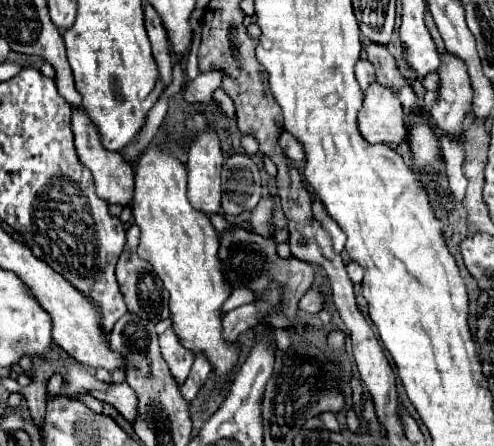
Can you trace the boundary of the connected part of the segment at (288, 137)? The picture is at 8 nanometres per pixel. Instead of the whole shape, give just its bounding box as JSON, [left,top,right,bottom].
[280,132,304,162]

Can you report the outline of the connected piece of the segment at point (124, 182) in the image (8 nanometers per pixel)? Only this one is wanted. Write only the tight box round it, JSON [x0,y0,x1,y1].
[72,110,134,206]

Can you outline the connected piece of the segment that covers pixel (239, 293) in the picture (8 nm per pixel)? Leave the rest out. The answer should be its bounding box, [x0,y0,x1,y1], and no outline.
[224,288,256,312]

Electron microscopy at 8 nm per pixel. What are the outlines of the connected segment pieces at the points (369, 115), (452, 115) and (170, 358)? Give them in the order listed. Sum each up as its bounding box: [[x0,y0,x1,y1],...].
[[358,82,406,144],[430,50,472,136],[160,328,194,386]]

